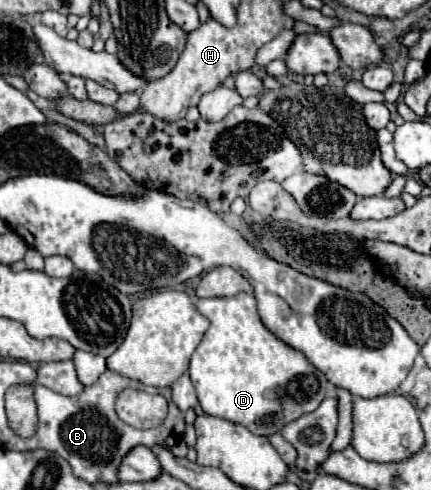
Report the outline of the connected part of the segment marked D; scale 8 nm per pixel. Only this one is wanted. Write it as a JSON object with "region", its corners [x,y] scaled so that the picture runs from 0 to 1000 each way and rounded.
{"region":[[[587,600],[457,612],[457,633],[490,657],[439,739],[439,763],[476,845],[564,865],[587,886],[629,890],[749,820],[754,763],[610,665]]]}

